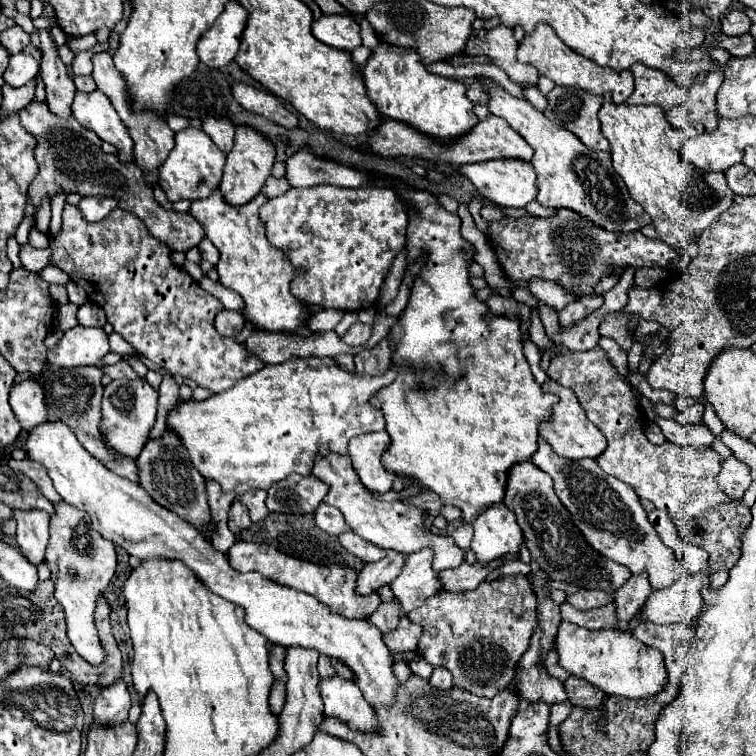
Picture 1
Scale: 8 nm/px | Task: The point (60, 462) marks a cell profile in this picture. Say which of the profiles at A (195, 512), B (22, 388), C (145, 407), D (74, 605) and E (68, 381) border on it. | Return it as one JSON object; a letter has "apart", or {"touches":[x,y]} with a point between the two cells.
{"A":{"touches":[170,510]},"B":{"touches":[37,425]},"C":"apart","D":{"touches":[90,521]},"E":{"touches":[96,457]}}

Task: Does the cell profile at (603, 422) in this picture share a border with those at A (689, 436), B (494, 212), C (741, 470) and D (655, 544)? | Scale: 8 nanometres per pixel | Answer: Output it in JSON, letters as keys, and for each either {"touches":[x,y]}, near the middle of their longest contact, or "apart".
{"A":{"touches":[696,447]},"B":"apart","C":{"touches":[719,484]},"D":{"touches":[617,479]}}

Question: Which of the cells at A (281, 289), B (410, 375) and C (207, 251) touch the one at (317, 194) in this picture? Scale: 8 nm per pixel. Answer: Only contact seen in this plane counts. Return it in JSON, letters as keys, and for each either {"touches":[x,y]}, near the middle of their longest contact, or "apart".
{"A":{"touches":[264,230]},"B":{"touches":[406,213]},"C":"apart"}

